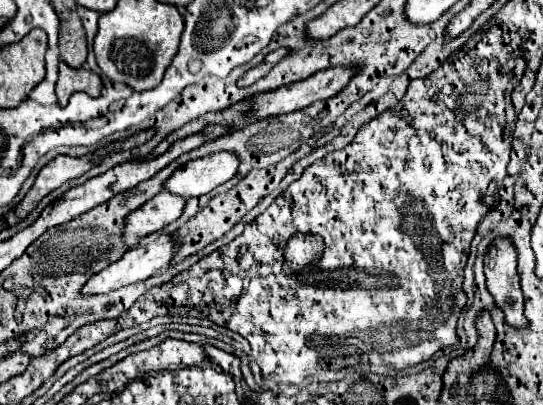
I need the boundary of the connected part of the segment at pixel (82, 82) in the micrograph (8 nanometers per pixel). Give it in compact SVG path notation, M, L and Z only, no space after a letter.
M60 62L58 70L60 70L60 76L58 76L58 82L56 82L56 96L58 96L58 104L62 108L68 104L68 98L74 92L86 92L90 96L100 94L102 80L92 70L70 68L66 62Z

